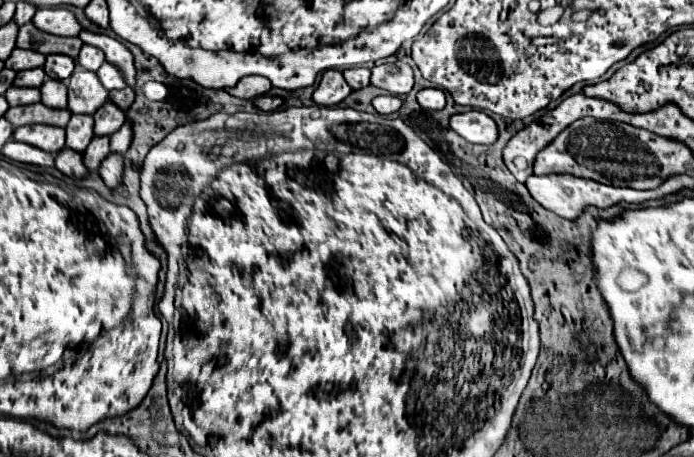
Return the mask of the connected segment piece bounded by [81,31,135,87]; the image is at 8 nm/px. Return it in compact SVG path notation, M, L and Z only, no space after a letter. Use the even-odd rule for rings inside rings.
M81 31L81 41L87 45L93 45L97 49L101 49L105 53L107 63L115 65L129 87L135 87L135 65L133 65L133 55L129 53L129 49L119 43L117 39L109 37L109 35L93 35L89 31Z

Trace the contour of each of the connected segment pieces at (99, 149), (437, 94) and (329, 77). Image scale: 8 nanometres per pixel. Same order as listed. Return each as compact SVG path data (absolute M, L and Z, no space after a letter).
M93 137L89 147L83 153L83 161L87 171L97 171L101 161L109 155L109 137Z
M421 89L417 93L417 101L423 109L431 109L431 111L437 111L437 109L443 109L445 107L445 93L441 89Z
M329 69L329 73L323 73L323 77L319 81L319 85L313 93L313 101L317 105L331 107L331 105L341 103L349 93L351 93L351 89L349 89L349 85L345 85L341 71Z

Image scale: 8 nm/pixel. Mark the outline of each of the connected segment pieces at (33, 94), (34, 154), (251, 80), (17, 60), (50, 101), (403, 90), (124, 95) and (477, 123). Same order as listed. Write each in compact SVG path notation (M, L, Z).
M9 87L9 91L5 93L5 99L7 99L9 107L33 105L33 103L39 103L39 89L13 89L13 87Z
M13 139L1 149L1 155L5 159L35 165L35 167L53 167L53 159L55 159L49 157L49 153L41 153L41 149L33 149L31 145L19 145Z
M243 77L235 87L227 89L233 97L239 99L257 99L261 95L267 95L273 85L265 81L265 77Z
M15 49L11 57L5 61L5 67L19 73L19 71L43 67L43 63L45 63L45 57L41 57L41 53L33 53L27 49Z
M45 79L41 85L41 103L51 109L67 109L67 89L61 81Z
M401 59L377 65L371 69L371 85L391 95L407 95L413 89L413 69Z
M125 87L125 89L121 89L121 91L113 91L113 93L109 93L109 97L107 97L107 101L113 103L113 105L117 105L121 111L127 111L127 109L131 107L133 99L135 99L135 93L133 93L133 89L129 89L129 87Z
M467 111L451 117L451 129L457 131L465 141L479 145L493 145L499 137L497 123L483 111Z

